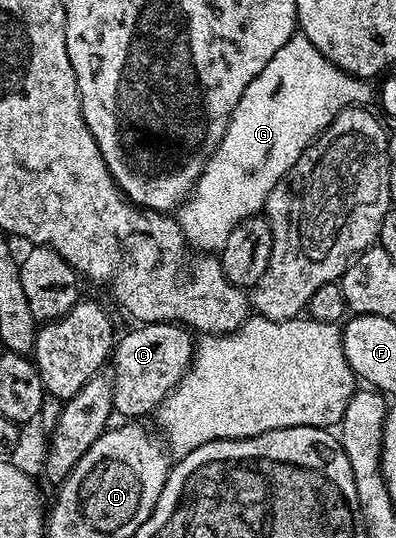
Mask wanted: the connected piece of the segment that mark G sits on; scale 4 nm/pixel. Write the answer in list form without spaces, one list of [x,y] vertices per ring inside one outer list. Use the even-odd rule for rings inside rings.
[[[296,32],[295,36],[265,63],[261,75],[245,87],[237,107],[227,124],[221,143],[207,160],[199,181],[191,190],[190,197],[184,200],[177,210],[177,220],[185,235],[187,244],[192,250],[203,255],[215,255],[225,247],[225,239],[239,226],[246,217],[253,217],[264,212],[267,197],[277,187],[277,183],[303,157],[304,151],[315,142],[315,139],[326,133],[332,120],[341,115],[341,111],[362,106],[364,78],[355,77],[344,69],[338,69],[304,33]]]

